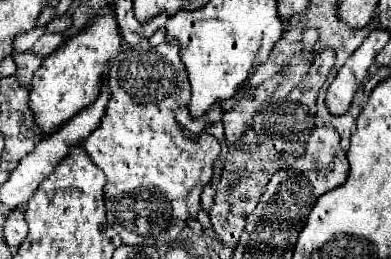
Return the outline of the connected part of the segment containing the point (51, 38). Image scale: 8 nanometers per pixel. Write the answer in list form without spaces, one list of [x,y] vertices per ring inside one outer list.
[[[45,33],[45,35],[33,45],[33,51],[35,51],[35,53],[41,53],[41,55],[51,55],[63,41],[65,41],[63,33]]]

